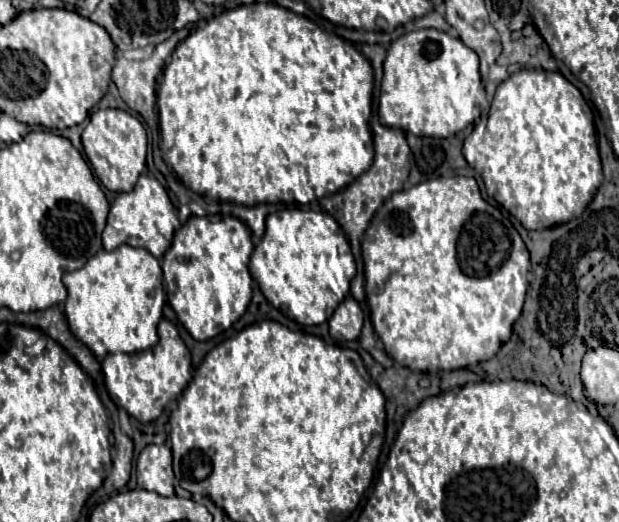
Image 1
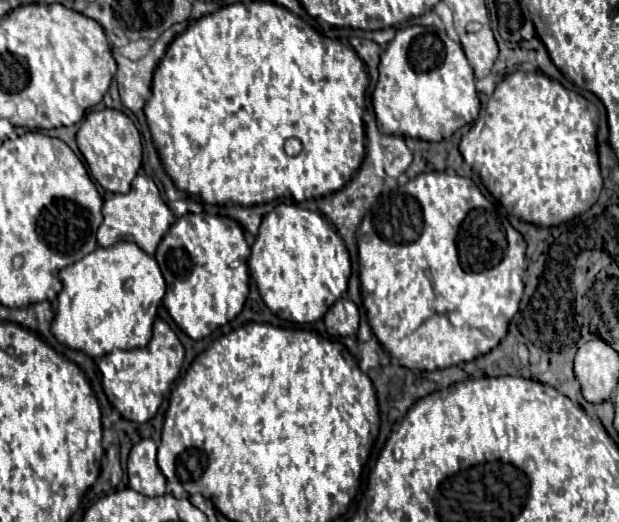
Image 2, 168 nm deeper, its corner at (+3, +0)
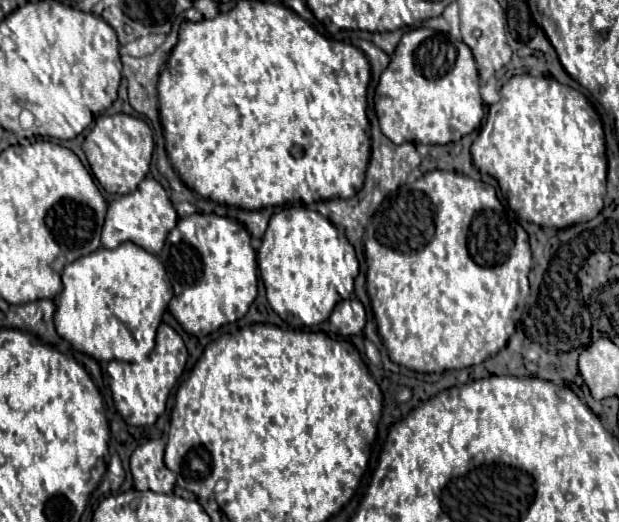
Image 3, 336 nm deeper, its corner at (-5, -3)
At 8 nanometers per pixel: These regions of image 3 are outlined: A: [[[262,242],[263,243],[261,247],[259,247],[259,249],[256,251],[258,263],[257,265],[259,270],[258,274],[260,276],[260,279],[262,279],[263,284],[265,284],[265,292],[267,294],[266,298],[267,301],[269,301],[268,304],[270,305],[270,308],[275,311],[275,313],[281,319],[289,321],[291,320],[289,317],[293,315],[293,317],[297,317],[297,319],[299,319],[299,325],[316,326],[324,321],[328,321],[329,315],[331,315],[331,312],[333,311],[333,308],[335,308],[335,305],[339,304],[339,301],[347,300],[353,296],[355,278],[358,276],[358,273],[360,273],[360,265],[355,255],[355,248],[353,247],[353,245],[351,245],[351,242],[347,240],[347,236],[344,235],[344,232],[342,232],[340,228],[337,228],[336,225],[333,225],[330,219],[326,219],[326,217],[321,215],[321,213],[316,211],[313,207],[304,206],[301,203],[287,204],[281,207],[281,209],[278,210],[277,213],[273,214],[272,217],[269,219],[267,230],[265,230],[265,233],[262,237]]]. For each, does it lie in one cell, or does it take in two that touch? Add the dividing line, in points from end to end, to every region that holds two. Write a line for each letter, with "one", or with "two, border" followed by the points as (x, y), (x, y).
A: one

